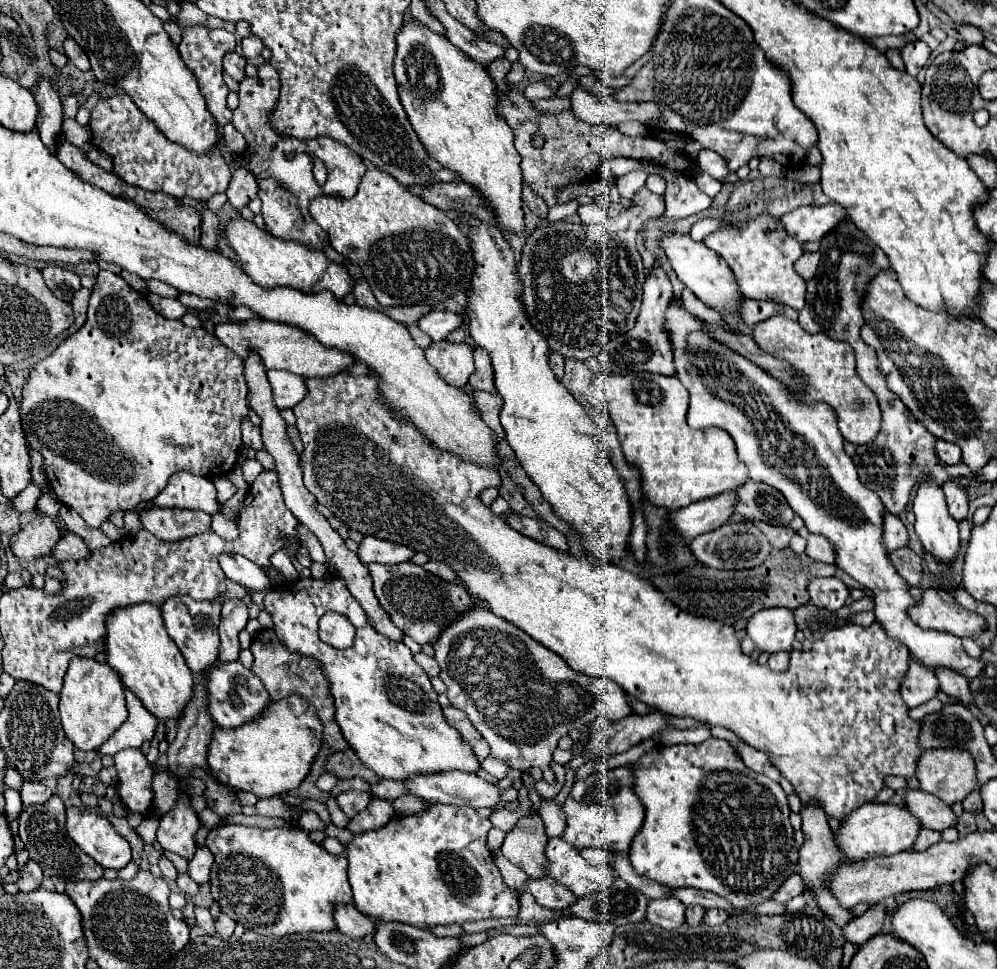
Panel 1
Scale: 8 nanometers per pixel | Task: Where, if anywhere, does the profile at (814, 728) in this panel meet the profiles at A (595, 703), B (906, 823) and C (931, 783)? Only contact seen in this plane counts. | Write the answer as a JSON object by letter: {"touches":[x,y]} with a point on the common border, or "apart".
{"A":{"touches":[552,649]},"B":{"touches":[855,809]},"C":{"touches":[917,762]}}

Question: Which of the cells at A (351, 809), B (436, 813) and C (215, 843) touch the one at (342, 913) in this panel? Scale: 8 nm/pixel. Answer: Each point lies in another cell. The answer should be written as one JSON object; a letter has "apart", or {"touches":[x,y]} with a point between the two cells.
{"A":"apart","B":{"touches":[361,912]},"C":{"touches":[333,910]}}

